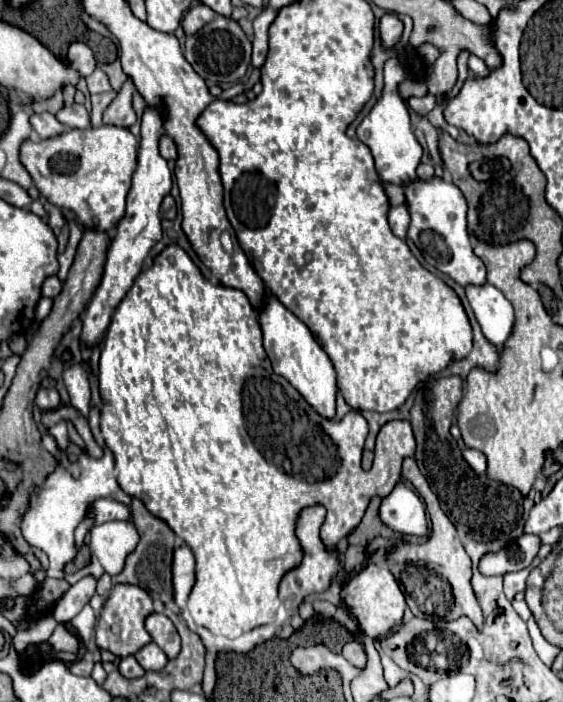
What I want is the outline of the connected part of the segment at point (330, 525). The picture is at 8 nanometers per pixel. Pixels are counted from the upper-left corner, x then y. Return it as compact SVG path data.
M169 245L163 253L157 255L157 261L149 269L143 269L141 275L135 279L131 291L125 295L125 299L119 303L111 317L111 325L105 335L105 343L101 349L101 361L99 361L99 389L103 399L103 415L101 415L101 433L107 443L107 447L115 455L115 479L119 487L145 503L151 515L157 515L163 519L177 537L183 537L185 543L191 547L197 569L195 569L195 585L189 593L189 611L197 625L203 625L215 635L223 635L229 639L235 639L243 633L253 631L259 625L271 625L275 619L275 611L281 605L279 599L279 583L285 573L289 573L293 567L299 567L303 559L303 549L297 539L295 527L297 527L297 515L305 507L313 507L317 503L325 503L327 519L325 519L325 531L327 533L339 533L339 541L361 521L369 499L373 495L385 497L391 493L395 483L401 479L401 463L405 457L413 457L415 453L415 437L411 431L409 421L387 421L377 435L375 445L375 461L371 471L361 469L361 451L365 443L365 417L359 411L349 411L343 419L325 419L323 415L317 415L313 407L301 397L301 393L281 375L277 375L271 369L269 357L263 347L263 335L259 327L257 313L253 311L247 295L239 289L229 289L223 285L209 283L197 265L189 259L189 255L177 247Z

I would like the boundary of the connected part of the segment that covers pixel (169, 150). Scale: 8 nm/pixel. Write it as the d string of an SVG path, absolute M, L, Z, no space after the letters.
M165 135L165 139L163 137L159 139L159 151L165 159L175 159L177 157L177 149L175 149L171 137L167 137L167 135Z

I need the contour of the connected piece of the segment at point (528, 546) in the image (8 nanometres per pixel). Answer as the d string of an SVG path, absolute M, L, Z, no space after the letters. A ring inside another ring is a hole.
M523 535L515 541L515 545L511 545L511 549L485 555L479 563L479 569L483 575L505 575L511 571L521 571L531 565L539 553L539 547L541 539L537 535Z

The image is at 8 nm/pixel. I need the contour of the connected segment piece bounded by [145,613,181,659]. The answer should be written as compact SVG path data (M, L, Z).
M161 613L147 615L145 629L151 635L151 639L165 651L165 655L169 659L173 659L179 653L179 647L181 647L179 635L177 635L173 623L165 615L161 615Z

